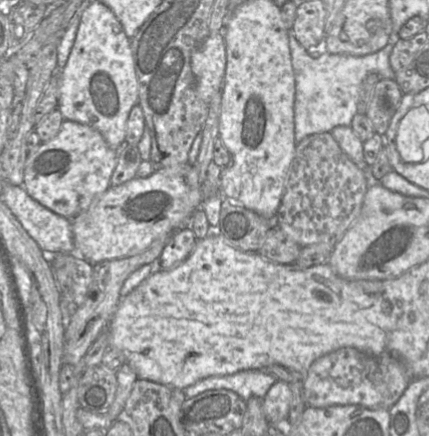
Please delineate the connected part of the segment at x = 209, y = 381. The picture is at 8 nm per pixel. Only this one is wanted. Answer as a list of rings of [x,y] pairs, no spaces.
[[[245,370],[232,375],[208,377],[182,391],[186,398],[191,398],[207,390],[225,389],[247,402],[252,397],[263,399],[276,381],[274,376],[264,370]]]

